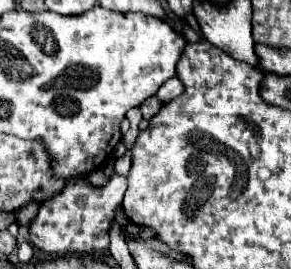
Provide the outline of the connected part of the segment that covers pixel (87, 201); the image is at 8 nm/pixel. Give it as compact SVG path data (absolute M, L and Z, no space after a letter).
M113 175L107 185L97 187L86 179L71 179L55 197L41 203L37 217L29 223L31 243L47 253L93 253L109 247L109 229L121 207L127 179Z

